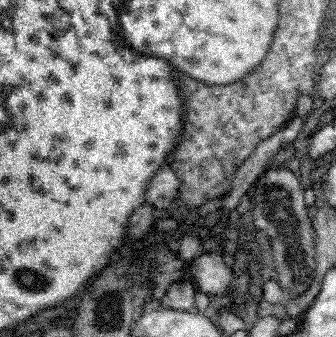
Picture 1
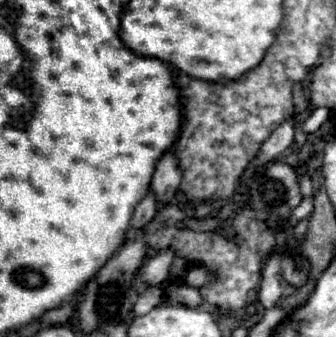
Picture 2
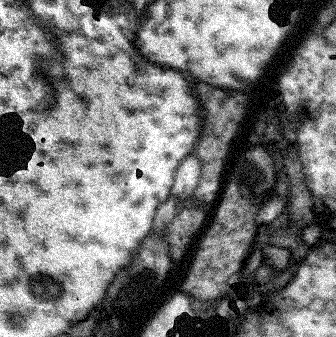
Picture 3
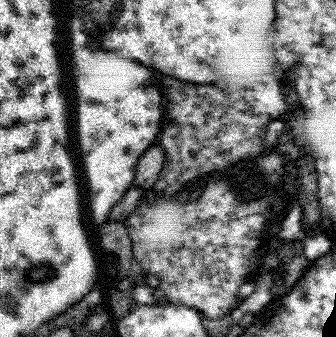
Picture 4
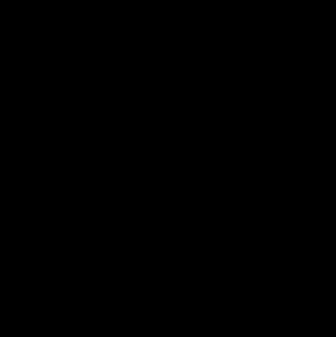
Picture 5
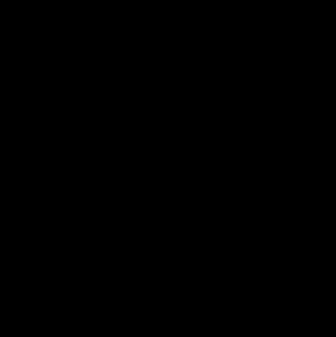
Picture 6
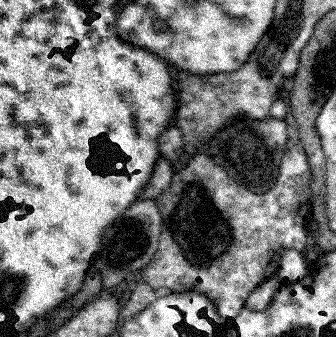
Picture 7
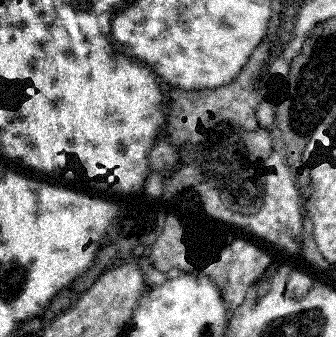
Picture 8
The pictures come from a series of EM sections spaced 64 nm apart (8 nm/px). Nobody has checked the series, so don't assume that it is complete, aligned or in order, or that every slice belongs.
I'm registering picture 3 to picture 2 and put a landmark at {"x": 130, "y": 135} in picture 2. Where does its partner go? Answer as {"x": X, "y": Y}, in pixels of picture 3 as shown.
{"x": 151, "y": 146}

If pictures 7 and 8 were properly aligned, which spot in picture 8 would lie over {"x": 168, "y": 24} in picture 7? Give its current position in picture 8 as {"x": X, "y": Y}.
{"x": 161, "y": 38}

